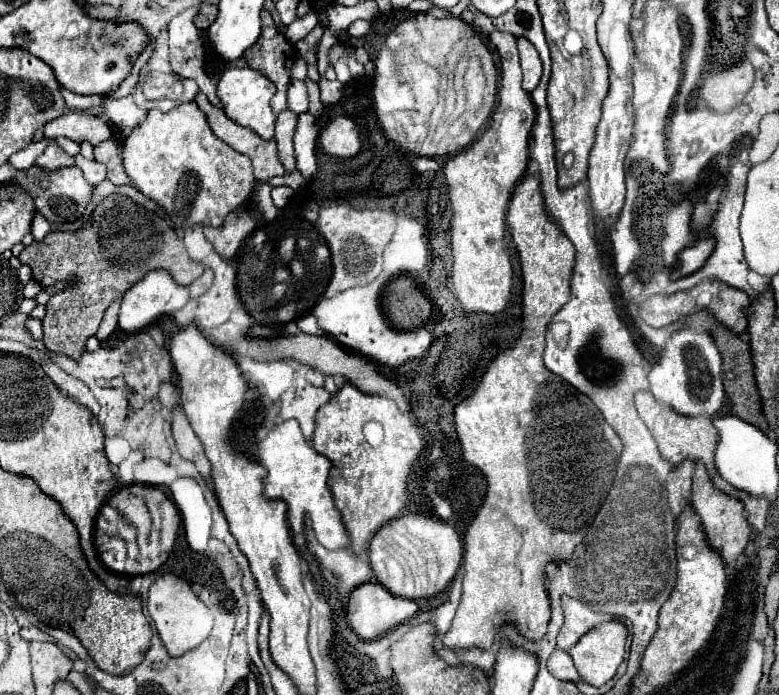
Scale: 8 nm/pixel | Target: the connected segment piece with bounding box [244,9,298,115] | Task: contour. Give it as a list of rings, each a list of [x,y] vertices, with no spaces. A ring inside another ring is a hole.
[[[264,9],[262,11],[262,35],[258,43],[252,45],[244,53],[244,59],[252,69],[260,71],[276,85],[276,95],[272,97],[272,109],[276,115],[288,109],[286,89],[290,85],[290,69],[296,57],[298,57],[296,47],[292,43],[286,43],[284,35],[278,35],[272,15]]]

